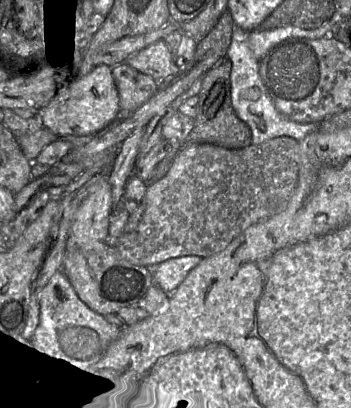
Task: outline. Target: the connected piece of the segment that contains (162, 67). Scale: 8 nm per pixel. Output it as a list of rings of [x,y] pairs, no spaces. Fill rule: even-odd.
[[[162,39],[129,56],[125,63],[157,82],[167,82],[180,74],[175,56]]]

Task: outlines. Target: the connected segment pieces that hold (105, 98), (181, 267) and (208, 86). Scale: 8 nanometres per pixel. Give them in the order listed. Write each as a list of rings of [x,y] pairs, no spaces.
[[[102,64],[83,71],[62,87],[45,107],[38,110],[43,127],[58,137],[87,136],[103,131],[117,120],[120,112],[119,93],[112,67]]]
[[[182,256],[155,265],[151,269],[154,283],[166,294],[171,294],[200,261],[198,256]]]
[[[224,57],[203,75],[198,94],[199,103],[197,116],[194,120],[195,125],[186,144],[211,143],[227,149],[242,149],[252,145],[252,131],[249,124],[236,113],[232,106],[231,69],[231,60]]]

